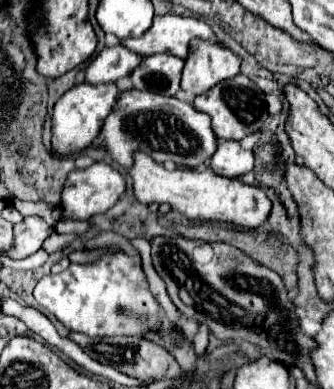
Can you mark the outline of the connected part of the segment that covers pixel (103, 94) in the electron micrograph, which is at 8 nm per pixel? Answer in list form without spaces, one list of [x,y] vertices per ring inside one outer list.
[[[89,82],[75,84],[71,90],[67,90],[55,104],[53,110],[53,152],[69,156],[77,150],[87,148],[93,144],[93,140],[99,136],[101,126],[105,118],[113,112],[113,106],[119,98],[119,88],[117,84],[99,84],[93,86]]]

